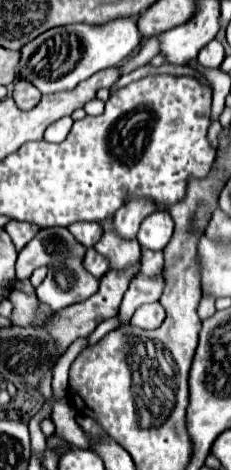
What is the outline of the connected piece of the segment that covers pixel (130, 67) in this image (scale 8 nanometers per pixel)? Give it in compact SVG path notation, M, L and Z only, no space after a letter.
M157 36L149 38L149 40L145 42L145 46L139 50L139 54L135 54L135 56L129 58L123 66L119 66L119 72L121 72L121 74L129 74L129 72L133 72L135 68L145 66L145 64L157 54L157 48L159 48L159 44L157 44Z

